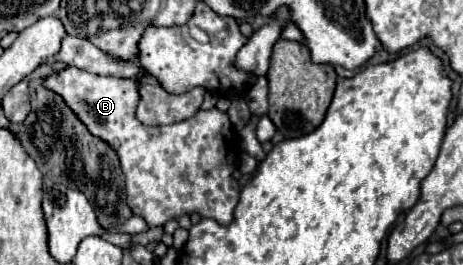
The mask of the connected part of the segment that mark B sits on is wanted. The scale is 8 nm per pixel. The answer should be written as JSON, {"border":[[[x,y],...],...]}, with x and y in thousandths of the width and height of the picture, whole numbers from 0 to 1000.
{"border":[[[149,253],[102,291],[97,328],[127,351],[188,487],[253,570],[270,660],[274,766],[287,811],[305,819],[322,864],[352,857],[365,826],[421,796],[477,849],[503,834],[516,698],[499,660],[516,585],[516,525],[490,426],[473,411],[425,419],[413,449],[322,479],[292,442],[300,351],[287,298],[218,291]]]}

